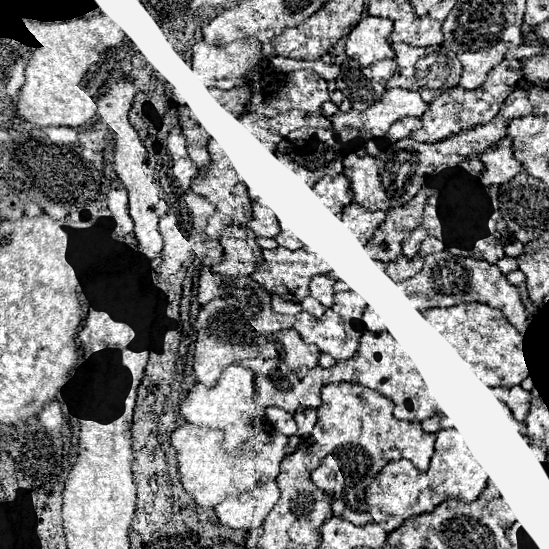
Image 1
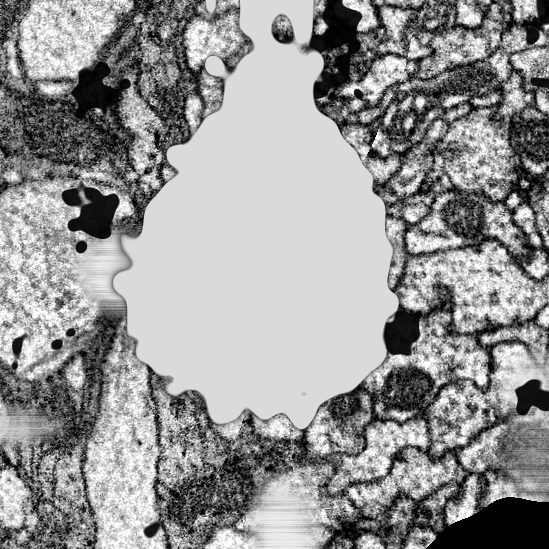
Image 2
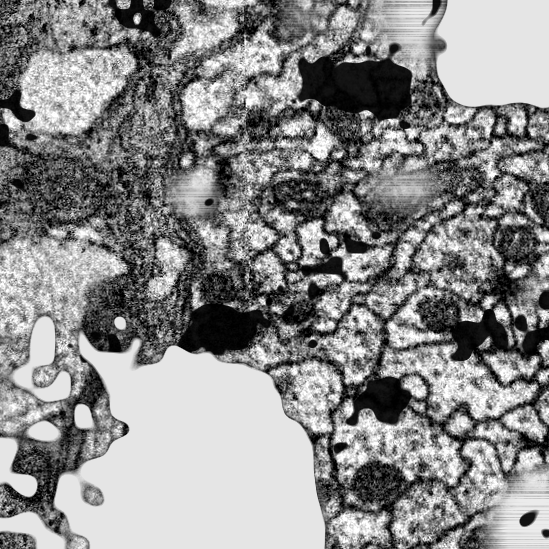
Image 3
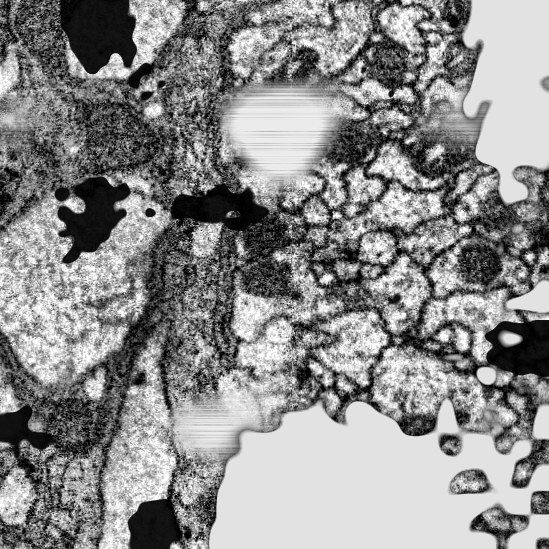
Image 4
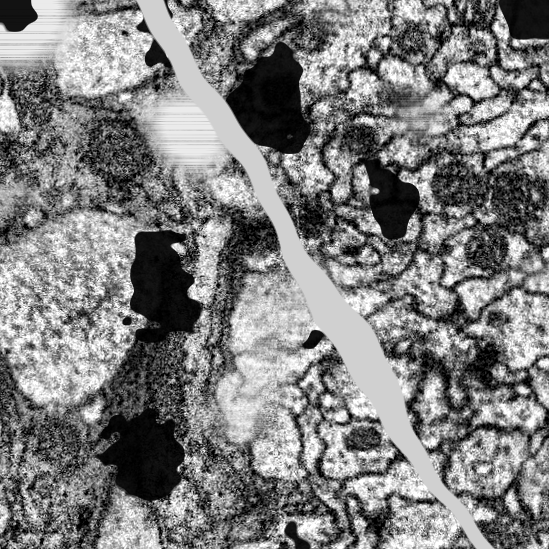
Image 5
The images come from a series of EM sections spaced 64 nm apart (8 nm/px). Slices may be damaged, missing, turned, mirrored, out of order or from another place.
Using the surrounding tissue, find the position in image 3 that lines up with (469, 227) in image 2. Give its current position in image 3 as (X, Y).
(445, 325)

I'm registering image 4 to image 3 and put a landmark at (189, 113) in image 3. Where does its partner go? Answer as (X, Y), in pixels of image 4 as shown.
(235, 59)

